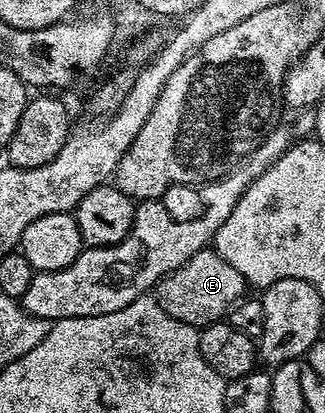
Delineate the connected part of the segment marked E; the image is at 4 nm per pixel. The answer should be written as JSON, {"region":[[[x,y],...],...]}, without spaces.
{"region":[[[207,248],[196,252],[180,268],[164,276],[156,287],[158,306],[176,320],[201,328],[211,322],[221,322],[237,302],[247,297],[248,283],[228,260],[224,260],[217,250]]]}

